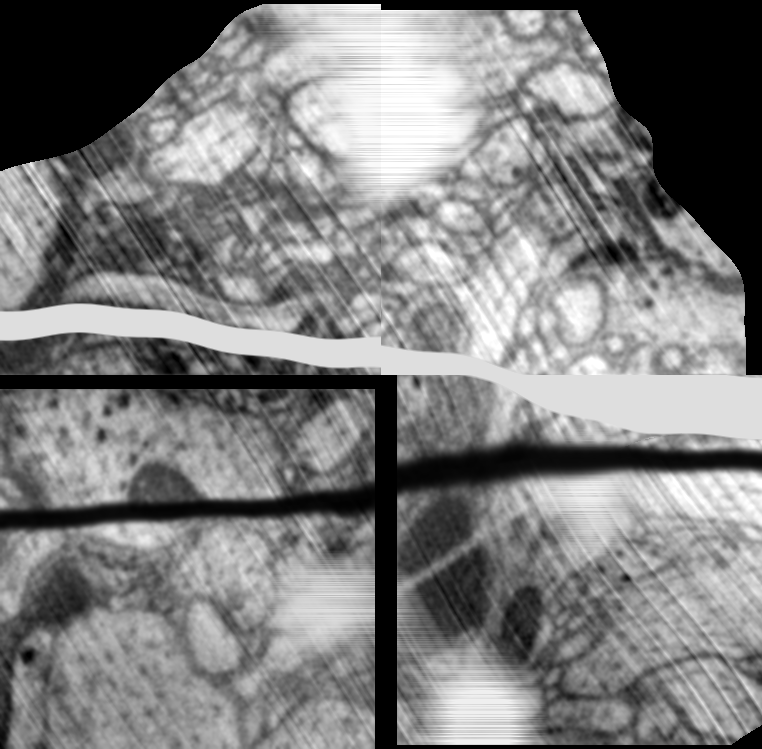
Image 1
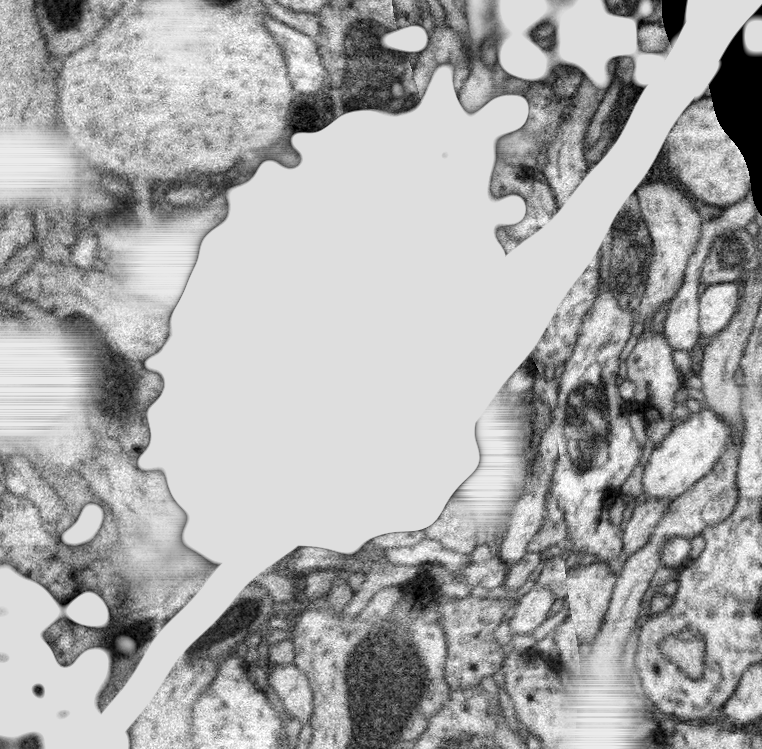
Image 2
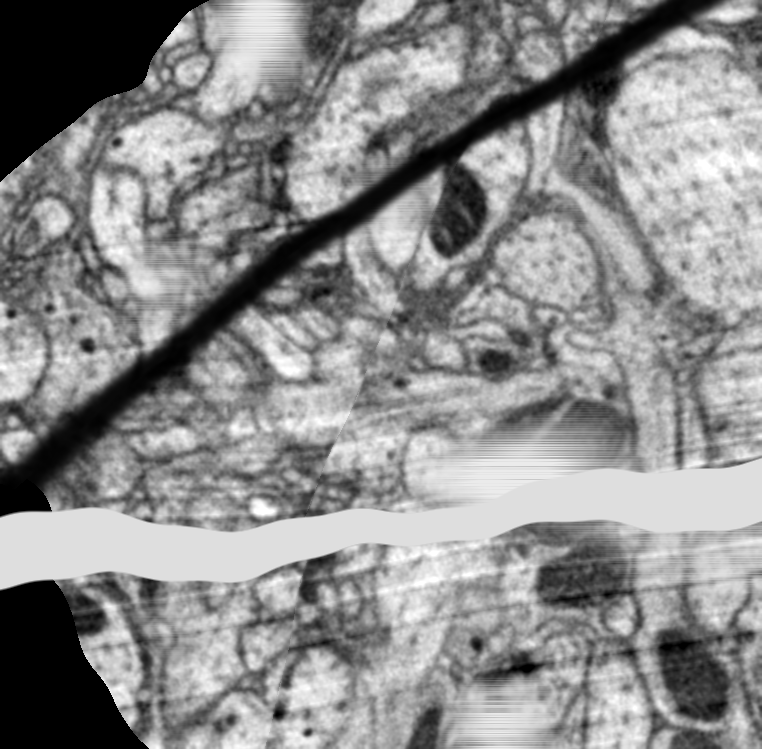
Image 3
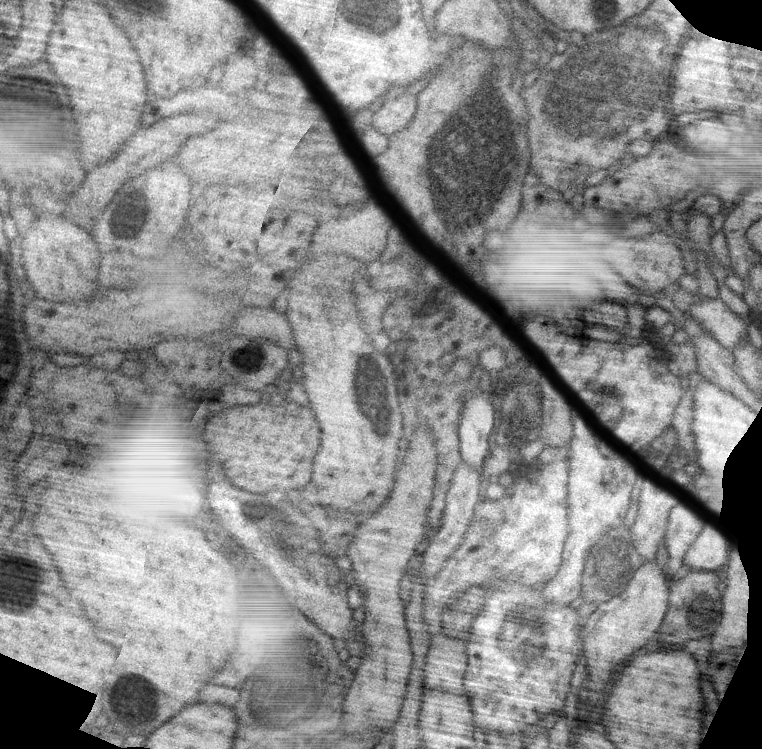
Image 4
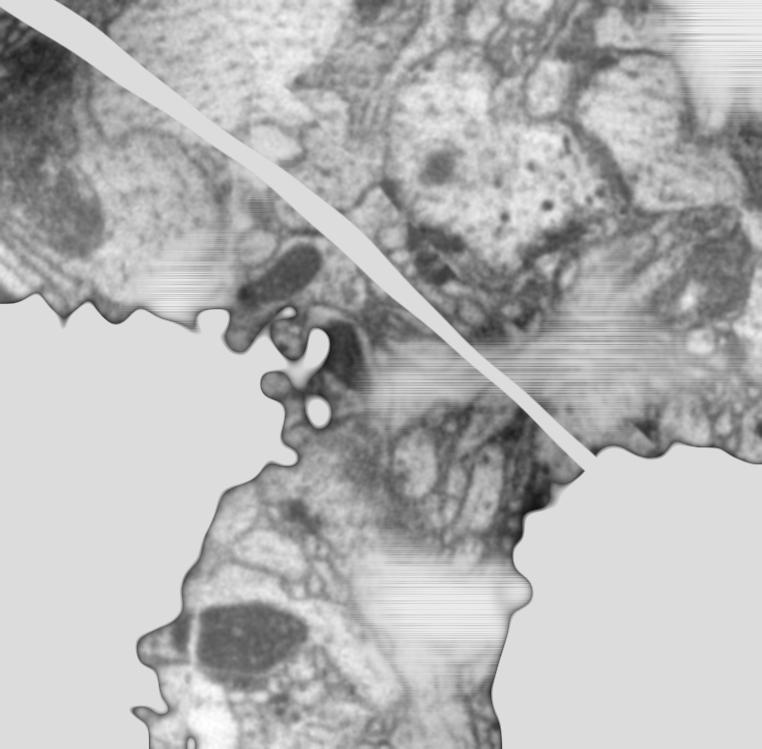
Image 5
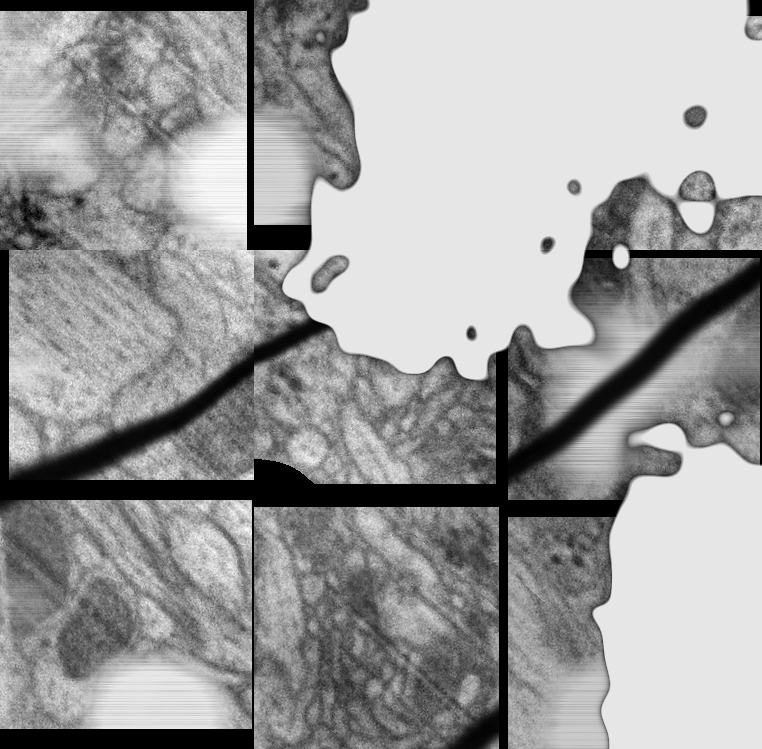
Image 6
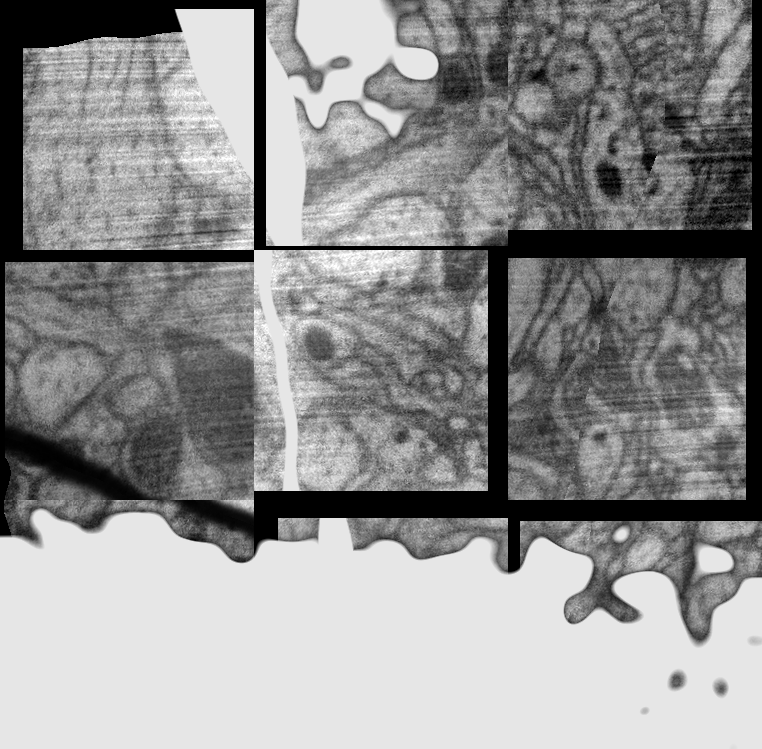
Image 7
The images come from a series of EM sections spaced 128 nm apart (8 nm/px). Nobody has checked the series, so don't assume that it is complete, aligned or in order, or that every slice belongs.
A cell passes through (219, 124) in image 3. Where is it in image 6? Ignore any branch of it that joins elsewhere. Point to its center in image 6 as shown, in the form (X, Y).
(263, 714)

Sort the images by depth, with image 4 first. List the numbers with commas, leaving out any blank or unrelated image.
4, 2, 7, 3, 6, 1, 5

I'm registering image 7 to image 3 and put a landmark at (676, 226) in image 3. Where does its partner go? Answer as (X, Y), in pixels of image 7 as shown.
(337, 126)

